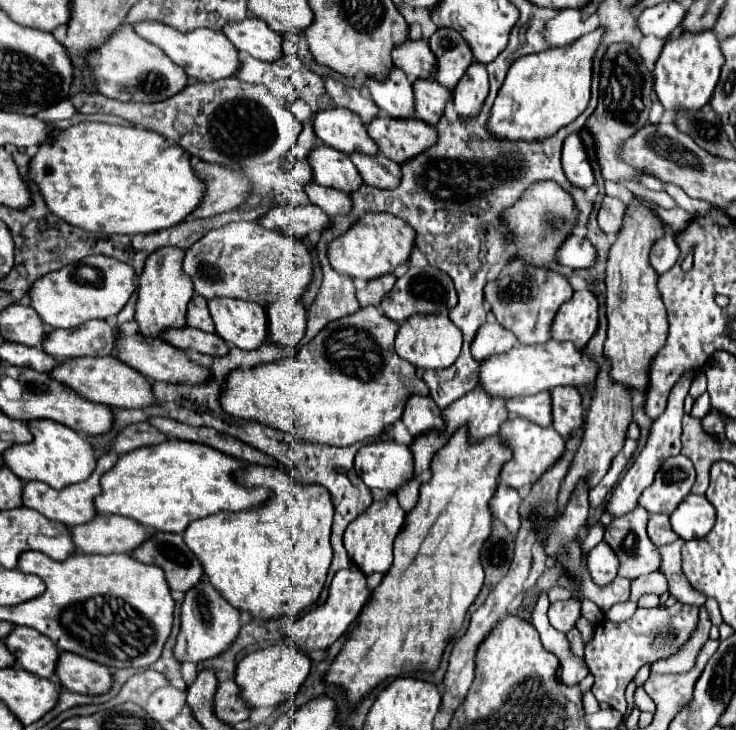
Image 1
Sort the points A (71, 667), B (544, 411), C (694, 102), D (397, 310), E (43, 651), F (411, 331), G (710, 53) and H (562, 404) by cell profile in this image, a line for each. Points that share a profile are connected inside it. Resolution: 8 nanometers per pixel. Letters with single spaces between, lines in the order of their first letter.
A
B
C G
D
E
F
H

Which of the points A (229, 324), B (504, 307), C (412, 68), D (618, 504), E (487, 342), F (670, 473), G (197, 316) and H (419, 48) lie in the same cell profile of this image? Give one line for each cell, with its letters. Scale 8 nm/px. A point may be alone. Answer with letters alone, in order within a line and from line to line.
A
B
C H
D
E
F
G

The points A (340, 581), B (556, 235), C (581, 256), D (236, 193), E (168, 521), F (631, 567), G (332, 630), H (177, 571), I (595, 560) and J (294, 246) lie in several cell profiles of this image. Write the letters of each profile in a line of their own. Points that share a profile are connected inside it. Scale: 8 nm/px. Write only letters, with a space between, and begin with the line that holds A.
A G
B
C
D
E
F
H
I
J

